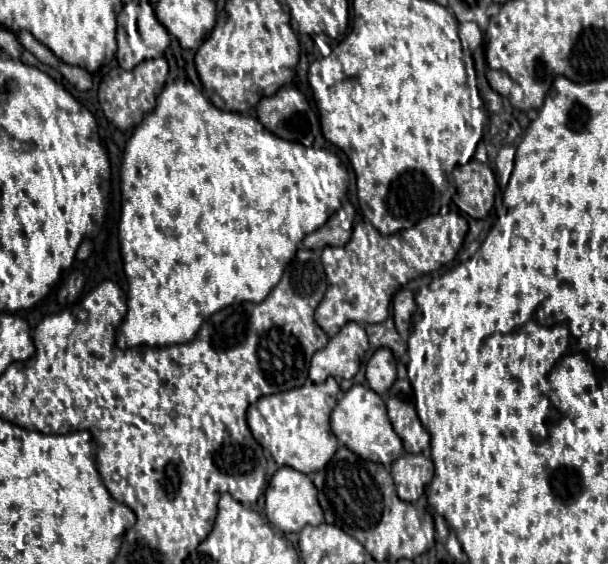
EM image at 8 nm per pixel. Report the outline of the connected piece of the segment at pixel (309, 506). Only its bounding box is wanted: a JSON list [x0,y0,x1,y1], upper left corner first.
[264,466,324,534]

